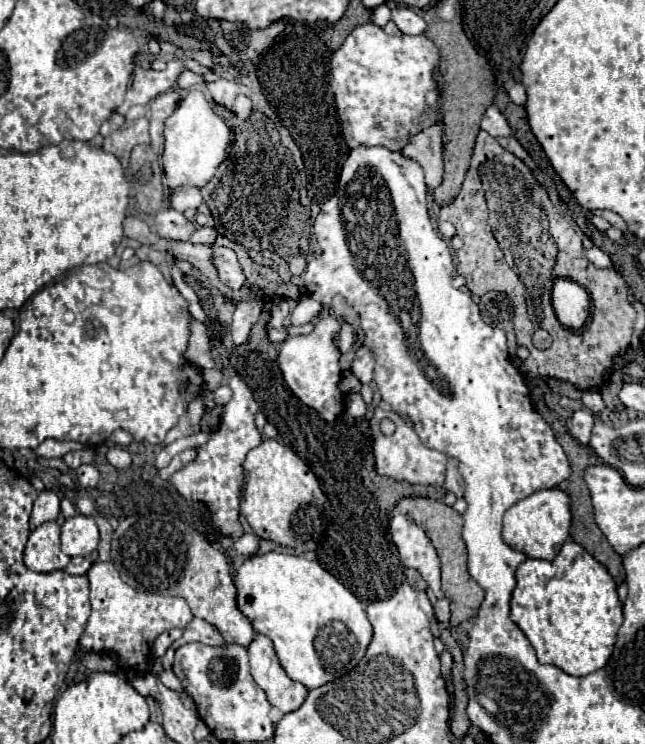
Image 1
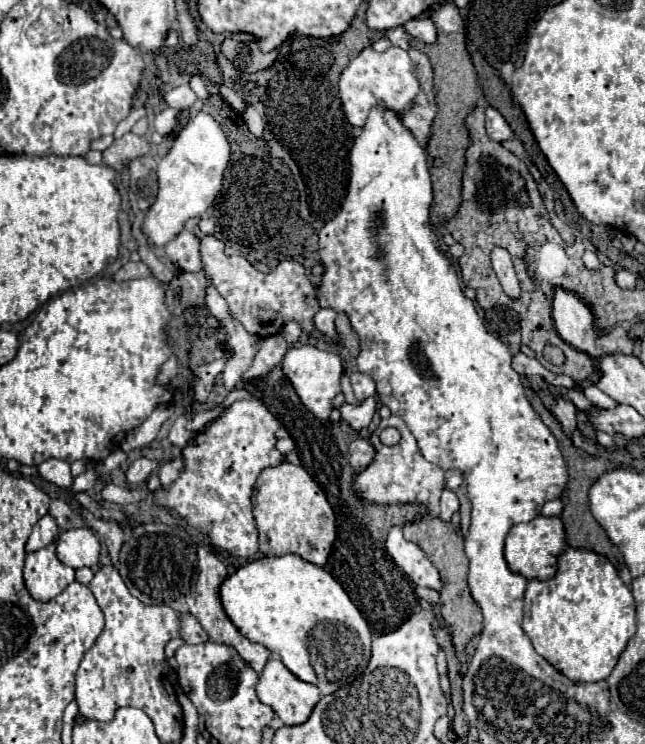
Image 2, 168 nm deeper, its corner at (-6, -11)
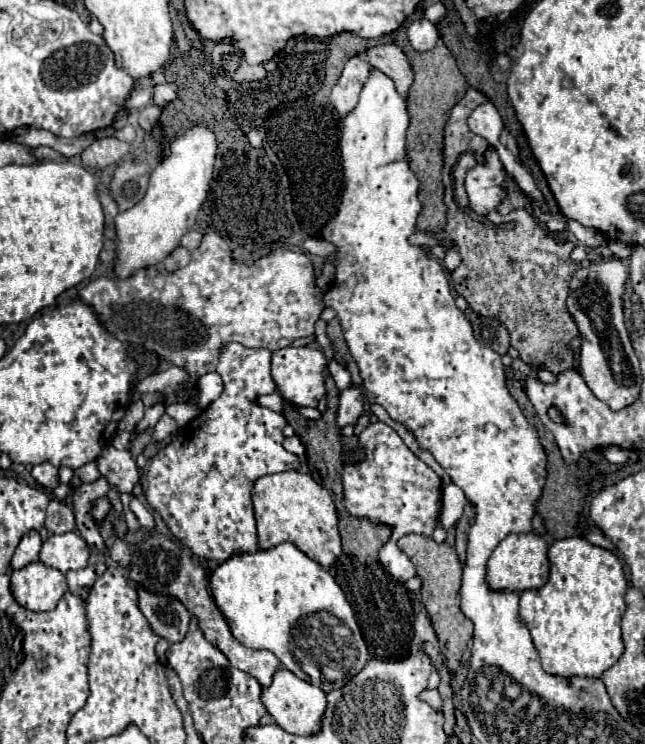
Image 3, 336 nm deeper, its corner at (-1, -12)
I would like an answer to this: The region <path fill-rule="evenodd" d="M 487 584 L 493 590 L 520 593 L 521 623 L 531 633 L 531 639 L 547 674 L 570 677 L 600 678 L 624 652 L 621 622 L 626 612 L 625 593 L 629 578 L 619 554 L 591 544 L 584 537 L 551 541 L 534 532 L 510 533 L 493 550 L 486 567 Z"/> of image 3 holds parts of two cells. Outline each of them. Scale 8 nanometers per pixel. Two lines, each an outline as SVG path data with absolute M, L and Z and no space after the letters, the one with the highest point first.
M534 532L510 533L493 550L487 562L487 584L493 590L510 590L521 593L524 590L537 589L547 583L550 573L548 549L550 540Z
M584 537L551 541L548 549L549 580L541 588L524 590L519 598L521 623L531 633L531 639L547 674L570 677L600 678L624 652L621 622L626 612L625 593L629 578L619 554L591 544Z

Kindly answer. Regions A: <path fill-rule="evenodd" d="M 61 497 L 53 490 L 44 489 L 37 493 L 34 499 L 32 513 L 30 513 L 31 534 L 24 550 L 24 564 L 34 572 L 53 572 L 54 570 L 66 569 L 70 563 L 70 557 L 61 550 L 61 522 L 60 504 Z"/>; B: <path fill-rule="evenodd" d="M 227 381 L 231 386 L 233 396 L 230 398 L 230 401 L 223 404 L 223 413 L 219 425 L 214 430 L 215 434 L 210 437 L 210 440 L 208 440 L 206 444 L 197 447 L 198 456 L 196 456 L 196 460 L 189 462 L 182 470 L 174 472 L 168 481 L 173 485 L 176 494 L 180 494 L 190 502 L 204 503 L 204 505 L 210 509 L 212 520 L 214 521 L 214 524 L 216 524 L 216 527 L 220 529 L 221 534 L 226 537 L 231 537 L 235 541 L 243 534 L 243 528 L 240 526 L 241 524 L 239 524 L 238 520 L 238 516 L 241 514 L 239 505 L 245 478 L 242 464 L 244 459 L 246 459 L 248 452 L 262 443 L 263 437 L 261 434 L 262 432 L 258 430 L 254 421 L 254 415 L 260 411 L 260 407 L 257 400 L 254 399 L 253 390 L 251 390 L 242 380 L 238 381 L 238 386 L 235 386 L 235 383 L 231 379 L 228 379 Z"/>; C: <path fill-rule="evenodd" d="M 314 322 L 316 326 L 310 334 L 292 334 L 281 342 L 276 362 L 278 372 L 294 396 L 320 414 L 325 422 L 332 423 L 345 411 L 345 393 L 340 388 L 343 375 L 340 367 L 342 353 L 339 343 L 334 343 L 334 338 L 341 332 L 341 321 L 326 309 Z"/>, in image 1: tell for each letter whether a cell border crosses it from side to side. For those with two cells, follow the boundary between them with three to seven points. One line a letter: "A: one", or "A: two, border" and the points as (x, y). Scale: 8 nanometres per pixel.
A: two, border (59, 520), (50, 519), (43, 521), (31, 530)
B: one
C: one

